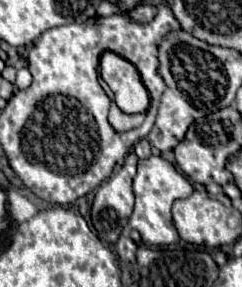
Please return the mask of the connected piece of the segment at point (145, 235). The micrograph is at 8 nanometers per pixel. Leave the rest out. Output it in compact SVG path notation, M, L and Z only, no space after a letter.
M150 155L148 159L138 161L138 173L134 177L134 213L128 221L130 229L136 229L142 237L142 241L150 247L160 247L160 245L172 245L178 241L178 231L172 223L172 203L176 199L186 199L194 193L194 187L176 171L176 167L166 161L164 157Z

